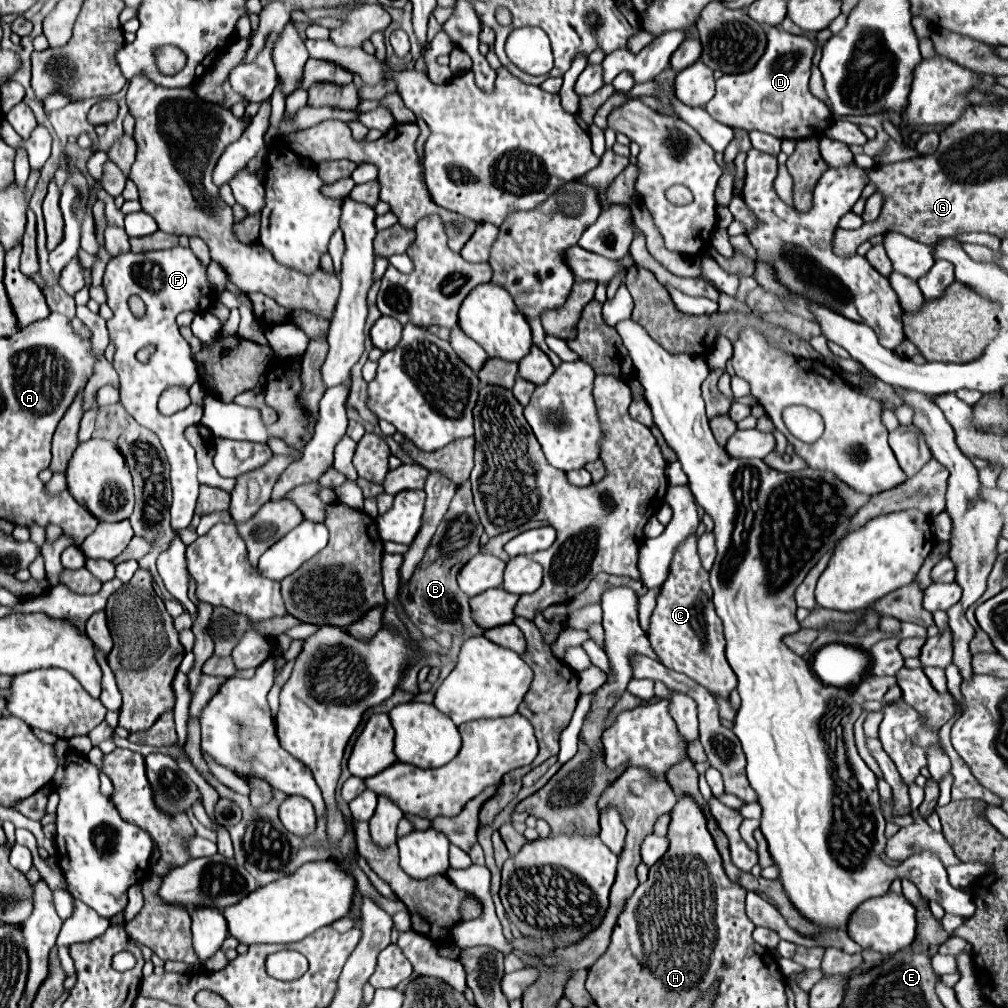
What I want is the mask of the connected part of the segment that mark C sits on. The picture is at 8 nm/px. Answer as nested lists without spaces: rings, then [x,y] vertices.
[[[688,537],[674,553],[670,575],[656,599],[648,639],[662,665],[688,675],[714,695],[728,697],[736,687],[738,679],[724,657],[726,639],[722,621],[716,615],[712,603],[710,573],[700,565],[700,557],[696,553],[696,537]]]

